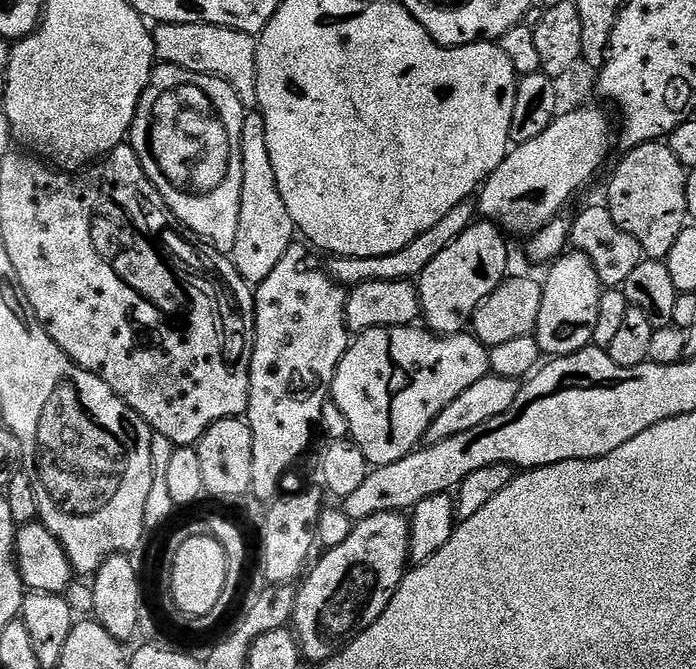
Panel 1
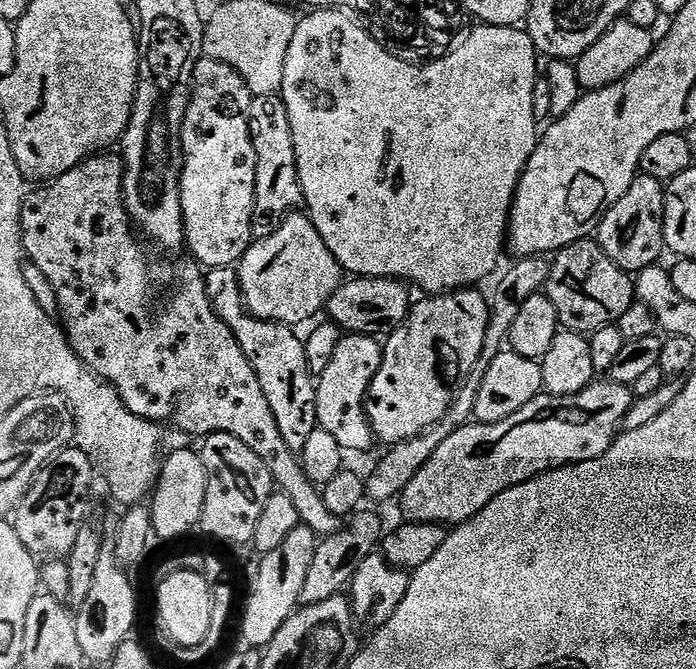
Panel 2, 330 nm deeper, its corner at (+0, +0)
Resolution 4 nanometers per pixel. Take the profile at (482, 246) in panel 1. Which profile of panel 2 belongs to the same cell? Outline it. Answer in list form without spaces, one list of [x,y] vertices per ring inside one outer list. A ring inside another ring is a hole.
[[[469,286],[417,299],[404,321],[391,329],[392,337],[383,341],[384,357],[366,401],[368,421],[379,443],[391,446],[414,438],[450,410],[460,385],[480,361],[488,333],[490,300],[476,291],[480,290]]]

